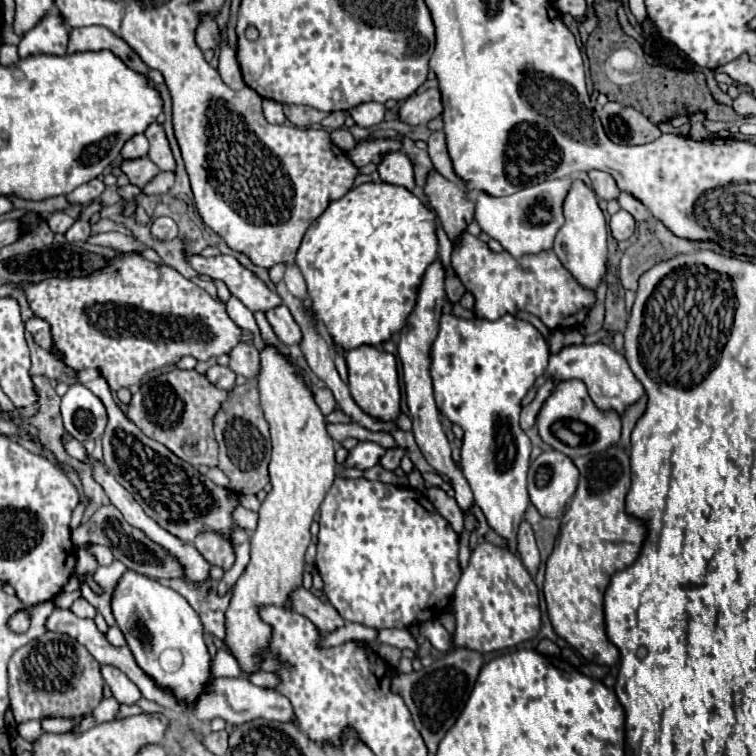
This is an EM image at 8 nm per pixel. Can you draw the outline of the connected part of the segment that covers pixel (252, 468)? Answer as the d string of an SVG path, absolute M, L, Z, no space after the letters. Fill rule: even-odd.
M253 382L243 386L235 386L229 392L227 402L215 416L215 434L221 446L219 450L219 468L229 476L231 490L237 494L257 494L269 482L269 456L271 456L271 440L269 440L269 424L263 416L259 390Z

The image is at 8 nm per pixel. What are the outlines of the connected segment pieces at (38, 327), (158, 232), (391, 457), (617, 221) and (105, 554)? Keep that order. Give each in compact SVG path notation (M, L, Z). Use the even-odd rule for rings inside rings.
M31 316L31 320L27 320L25 324L25 330L31 332L33 340L43 348L43 350L49 350L57 360L63 360L63 354L55 348L53 344L53 338L51 338L51 326L47 320L39 318L39 316Z
M157 218L153 224L151 224L151 234L153 238L157 240L163 240L163 242L169 242L177 236L177 224L171 220L171 218Z
M397 446L393 450L387 450L387 454L381 458L381 466L387 468L387 470L395 470L399 466L399 460L405 456L405 452L407 450L401 448L401 446Z
M619 210L617 214L611 216L611 234L615 240L629 240L635 232L635 220L629 212Z
M87 544L87 550L93 554L93 558L97 560L97 564L111 564L111 562L113 562L113 554L111 554L109 548L105 548L105 546Z

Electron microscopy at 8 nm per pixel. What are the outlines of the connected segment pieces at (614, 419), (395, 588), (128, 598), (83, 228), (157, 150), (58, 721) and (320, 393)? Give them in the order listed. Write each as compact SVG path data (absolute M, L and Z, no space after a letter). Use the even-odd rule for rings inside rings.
M567 380L559 382L551 396L545 400L537 416L537 428L543 442L547 442L551 448L577 458L585 454L599 454L611 446L617 446L621 436L621 418L615 410L599 410L589 398L585 384L579 380Z
M337 476L319 508L315 564L325 582L327 600L345 620L371 628L407 628L439 618L449 606L457 576L461 576L459 536L423 492L377 480Z
M125 570L119 578L111 610L117 620L117 626L125 634L125 640L137 660L137 664L163 688L171 688L179 700L193 702L211 680L211 656L203 642L203 628L197 612L189 602L175 590L151 580L135 570ZM165 648L177 648L183 654L183 664L177 672L165 672L159 664L159 654Z
M75 220L75 224L65 232L65 238L69 242L85 242L89 238L91 230L89 230L89 222L83 220Z
M153 122L147 132L145 132L147 140L149 140L149 158L159 166L159 170L169 170L175 172L175 160L169 148L169 142L165 138L163 126L159 126L157 122Z
M49 718L49 720L43 720L43 730L45 732L53 732L53 734L67 734L71 732L71 728L79 722L79 718L71 720L71 718Z
M325 386L325 388L319 388L319 390L315 392L315 402L317 402L317 406L321 408L323 416L331 414L333 408L337 406L337 402L335 402L335 398L333 398L333 394L331 394L331 390L329 390L327 386Z

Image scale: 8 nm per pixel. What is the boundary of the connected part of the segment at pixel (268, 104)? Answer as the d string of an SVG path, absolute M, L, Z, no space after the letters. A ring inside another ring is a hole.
M263 100L263 112L269 124L283 124L287 120L283 114L283 106L275 100Z

